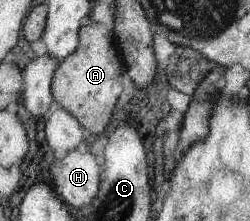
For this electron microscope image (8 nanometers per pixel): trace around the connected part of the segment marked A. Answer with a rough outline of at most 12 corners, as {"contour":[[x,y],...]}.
{"contour":[[104,24],[54,74],[54,101],[103,133],[123,91],[123,61]]}

